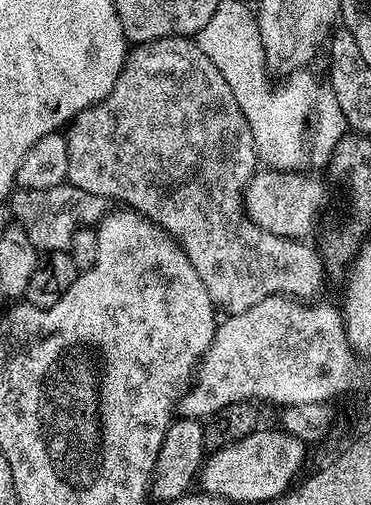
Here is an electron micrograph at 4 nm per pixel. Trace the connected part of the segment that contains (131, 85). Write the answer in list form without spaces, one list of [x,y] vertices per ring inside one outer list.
[[[191,37],[162,38],[133,45],[124,57],[124,66],[110,93],[98,104],[86,108],[77,118],[72,119],[66,127],[66,137],[69,158],[66,182],[82,188],[83,191],[109,198],[113,203],[123,204],[129,210],[137,210],[139,214],[161,226],[171,238],[180,243],[190,264],[194,264],[194,272],[198,272],[202,284],[206,284],[206,292],[210,292],[210,300],[216,305],[217,311],[225,315],[246,312],[246,308],[254,308],[258,300],[266,300],[275,294],[283,294],[297,300],[319,299],[316,297],[324,286],[324,278],[326,279],[319,253],[313,247],[311,250],[307,241],[274,236],[258,228],[244,213],[244,189],[248,187],[248,181],[258,169],[254,136],[250,132],[250,124],[242,108],[238,108],[238,100],[234,100],[234,92],[230,92],[230,84],[226,84],[222,72],[214,68],[210,58],[202,52],[202,48],[198,48],[198,44]]]

